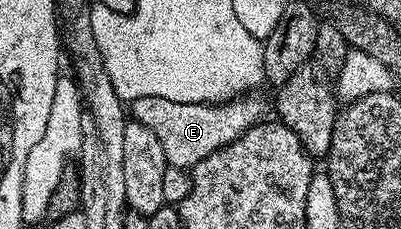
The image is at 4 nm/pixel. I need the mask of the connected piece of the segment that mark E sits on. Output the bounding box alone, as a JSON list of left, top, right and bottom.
[131,96,266,170]

